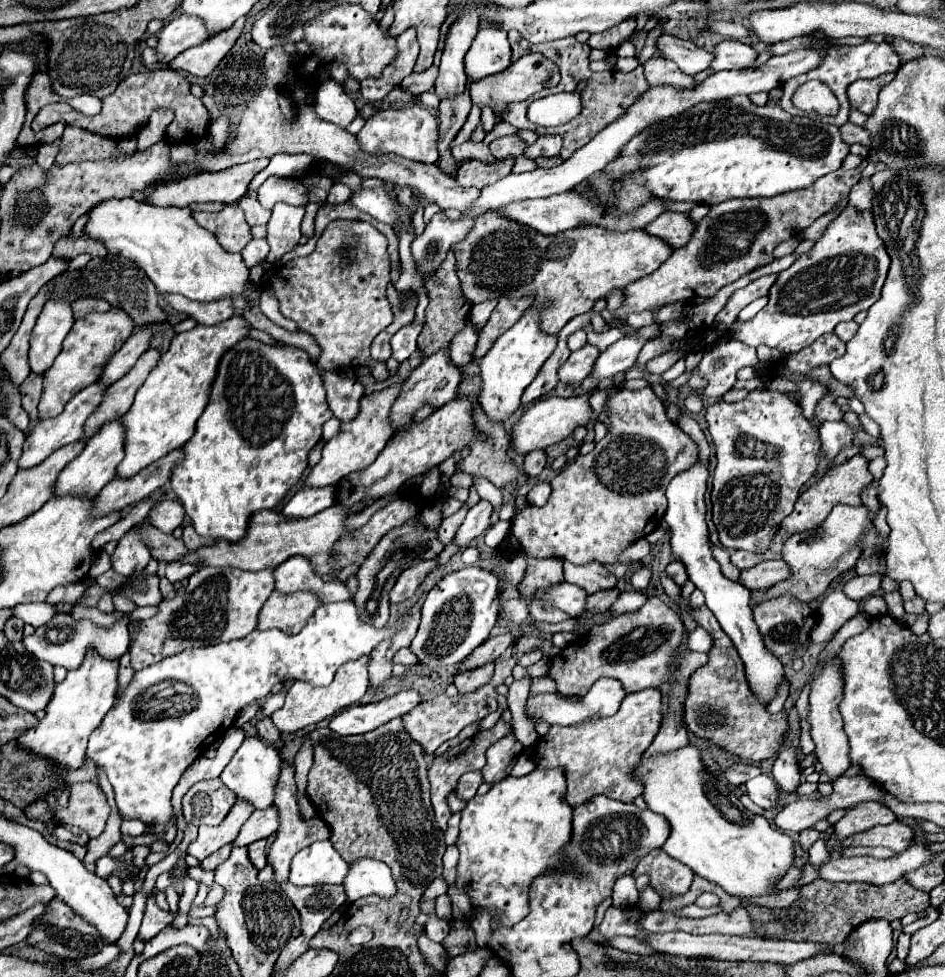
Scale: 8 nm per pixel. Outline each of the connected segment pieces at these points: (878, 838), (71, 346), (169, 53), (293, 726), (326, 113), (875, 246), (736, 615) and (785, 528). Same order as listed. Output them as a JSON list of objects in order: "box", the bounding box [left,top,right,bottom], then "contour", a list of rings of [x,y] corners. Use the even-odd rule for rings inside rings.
[{"box":[839,821,913,853],"contour":[[[893,821],[889,825],[879,825],[871,827],[863,833],[855,833],[847,839],[843,839],[839,845],[845,847],[857,847],[857,845],[867,845],[867,847],[887,847],[895,853],[905,851],[913,843],[913,827],[909,827],[903,821]]]},{"box":[39,307,135,419],"contour":[[[111,307],[105,313],[89,313],[87,317],[77,319],[73,329],[63,341],[61,353],[55,357],[53,365],[43,373],[43,395],[39,401],[39,417],[49,419],[59,415],[65,409],[67,401],[75,397],[75,393],[95,383],[101,377],[107,361],[117,353],[117,349],[121,349],[121,345],[133,331],[135,323],[131,321],[131,315],[117,307]]]},{"box":[157,15,211,63],"contour":[[[181,15],[169,21],[161,31],[159,31],[159,45],[157,45],[157,55],[161,63],[169,63],[173,57],[183,53],[189,47],[197,47],[205,43],[211,33],[201,17],[195,15]]]},{"box":[271,657,371,733],"contour":[[[359,657],[355,661],[347,661],[343,663],[337,673],[335,673],[335,679],[331,685],[327,687],[315,687],[307,681],[295,681],[293,687],[287,691],[287,699],[285,699],[285,705],[275,711],[271,715],[275,727],[283,733],[291,733],[291,731],[303,731],[305,727],[309,725],[315,725],[323,719],[329,719],[333,715],[337,715],[339,711],[347,709],[349,705],[357,703],[365,691],[367,691],[367,669],[369,669],[369,659],[371,657]]]},{"box":[313,81,357,129],"contour":[[[323,81],[317,87],[315,99],[313,99],[313,107],[315,107],[315,113],[323,121],[331,121],[335,125],[341,125],[343,129],[357,115],[357,107],[355,107],[353,99],[335,81]]]},{"box":[729,207,889,353],"contour":[[[847,207],[823,233],[823,237],[815,243],[815,247],[797,257],[797,261],[779,273],[775,285],[769,291],[769,303],[749,321],[735,321],[729,329],[733,337],[743,341],[745,345],[759,347],[767,345],[773,349],[779,349],[781,353],[797,353],[799,349],[811,345],[817,337],[831,333],[837,323],[851,321],[859,311],[867,311],[879,297],[889,271],[889,255],[885,251],[883,241],[879,241],[879,235],[875,231],[873,215],[869,211],[857,211],[853,207]]]},{"box":[665,463,783,705],"contour":[[[697,463],[695,467],[679,473],[667,487],[669,509],[665,513],[665,521],[667,521],[669,531],[671,531],[671,555],[687,567],[689,579],[695,583],[697,589],[703,591],[707,607],[713,611],[721,629],[729,635],[735,649],[739,651],[739,657],[745,665],[745,675],[747,675],[747,681],[751,685],[753,695],[763,705],[769,705],[779,695],[779,687],[781,687],[781,681],[783,681],[783,663],[779,661],[779,657],[775,657],[763,645],[763,637],[761,637],[759,627],[753,619],[751,591],[747,587],[743,587],[741,583],[735,583],[735,581],[727,579],[721,573],[719,563],[713,557],[711,543],[709,543],[709,527],[707,527],[707,521],[705,521],[707,507],[705,507],[705,501],[703,501],[705,489],[707,489],[705,487],[707,477],[709,477],[707,467],[703,463]]]},{"box":[781,455,873,535],"contour":[[[853,455],[851,459],[847,459],[841,465],[831,467],[819,481],[815,481],[795,503],[793,513],[783,519],[781,525],[781,535],[789,535],[789,533],[799,533],[805,529],[817,529],[823,519],[831,513],[833,505],[837,503],[847,503],[847,505],[861,505],[861,493],[871,485],[873,475],[869,473],[869,461],[863,455]]]}]

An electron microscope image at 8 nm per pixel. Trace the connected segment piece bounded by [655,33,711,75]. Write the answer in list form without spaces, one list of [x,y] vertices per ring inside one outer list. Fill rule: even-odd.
[[[659,35],[655,49],[661,57],[667,57],[679,65],[679,69],[687,75],[695,75],[699,71],[705,71],[707,65],[711,65],[711,53],[705,49],[699,49],[691,41],[683,41],[675,35]]]

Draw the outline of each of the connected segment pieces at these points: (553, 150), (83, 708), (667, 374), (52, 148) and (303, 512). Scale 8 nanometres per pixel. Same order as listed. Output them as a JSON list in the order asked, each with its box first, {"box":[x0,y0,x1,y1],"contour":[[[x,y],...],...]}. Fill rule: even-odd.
[{"box":[523,135,561,159],"contour":[[[545,135],[539,137],[533,145],[527,145],[523,155],[527,159],[537,159],[537,157],[557,157],[561,151],[561,137],[559,135]]]},{"box":[19,649,119,769],"contour":[[[87,649],[83,663],[69,671],[65,681],[55,687],[53,699],[45,709],[45,719],[39,721],[37,727],[29,729],[23,737],[19,737],[19,745],[53,759],[61,767],[77,769],[83,765],[87,739],[95,727],[103,721],[105,713],[113,707],[117,695],[117,673],[119,673],[119,659],[105,659],[95,649]]]},{"box":[661,358,685,382],"contour":[[[685,358],[679,359],[670,369],[665,371],[661,377],[665,382],[670,382],[685,372]]]},{"box":[37,139,59,173],"contour":[[[57,139],[57,141],[53,141],[53,143],[49,143],[49,145],[43,145],[43,147],[39,147],[37,165],[39,165],[39,167],[45,171],[45,173],[47,173],[47,171],[53,167],[57,149],[59,149],[59,139]]]},{"box":[283,485,335,517],"contour":[[[335,485],[327,487],[301,487],[289,503],[283,507],[283,515],[311,517],[327,507],[335,505]]]}]

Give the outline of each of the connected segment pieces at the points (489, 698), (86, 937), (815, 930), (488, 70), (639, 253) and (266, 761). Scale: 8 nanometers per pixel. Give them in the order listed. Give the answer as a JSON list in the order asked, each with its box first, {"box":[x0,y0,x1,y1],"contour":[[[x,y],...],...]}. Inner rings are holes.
[{"box":[401,657,517,753],"contour":[[[501,657],[501,659],[495,661],[495,675],[493,675],[493,679],[491,679],[487,685],[483,685],[483,687],[479,687],[479,689],[475,689],[475,691],[463,693],[463,695],[459,693],[459,695],[455,695],[455,697],[437,695],[437,697],[433,697],[431,701],[425,701],[425,703],[421,703],[419,707],[415,707],[411,713],[403,715],[401,721],[403,721],[403,727],[405,727],[407,735],[423,747],[423,753],[435,753],[435,749],[437,749],[439,745],[443,745],[445,741],[457,737],[467,725],[477,723],[477,721],[481,721],[485,715],[497,711],[497,691],[495,691],[495,689],[497,689],[499,685],[503,685],[503,681],[511,675],[511,669],[513,669],[515,663],[517,663],[517,661],[515,661],[513,657],[509,657],[509,659],[503,659],[503,657]]]},{"box":[27,899,107,959],"contour":[[[51,899],[47,903],[45,913],[35,919],[35,925],[31,929],[31,935],[27,937],[27,943],[61,959],[73,959],[73,957],[87,957],[87,955],[95,955],[99,953],[107,943],[101,939],[101,933],[91,927],[87,921],[81,921],[81,917],[77,913],[73,913],[73,909],[63,903],[61,899]]]},{"box":[785,879,929,945],"contour":[[[899,879],[891,885],[873,887],[869,883],[831,883],[831,881],[815,881],[801,889],[803,899],[795,903],[795,907],[803,909],[803,915],[799,915],[799,921],[807,921],[807,929],[803,933],[787,933],[785,939],[791,941],[815,941],[815,943],[827,943],[837,945],[843,943],[849,931],[853,931],[857,925],[865,923],[867,919],[885,919],[895,921],[903,919],[907,913],[923,913],[929,903],[929,893],[923,893],[915,889],[909,881]]]},{"box":[465,29,511,81],"contour":[[[481,29],[465,55],[465,71],[475,81],[485,75],[501,73],[511,65],[511,47],[507,31]]]},{"box":[453,213,675,333],"contour":[[[495,213],[481,215],[475,219],[471,231],[465,235],[463,241],[453,245],[455,257],[457,257],[457,275],[463,285],[463,293],[471,303],[481,303],[483,299],[493,297],[521,297],[527,293],[535,293],[535,305],[539,301],[555,301],[555,305],[543,313],[543,329],[547,327],[547,333],[559,333],[565,323],[569,323],[573,317],[591,311],[593,305],[599,299],[607,299],[611,291],[619,289],[625,291],[631,283],[651,275],[671,253],[675,251],[667,241],[645,233],[645,229],[631,229],[625,233],[615,233],[595,227],[577,227],[569,229],[557,235],[541,235],[533,229],[527,229],[525,225],[519,225],[515,221],[507,221],[505,217],[499,217]]]},{"box":[221,737,281,809],"contour":[[[245,737],[243,745],[237,749],[229,765],[223,769],[221,779],[231,791],[235,791],[239,799],[249,801],[255,809],[265,809],[273,805],[273,787],[279,777],[279,769],[281,769],[281,757],[273,745],[267,745],[259,737]]]}]

